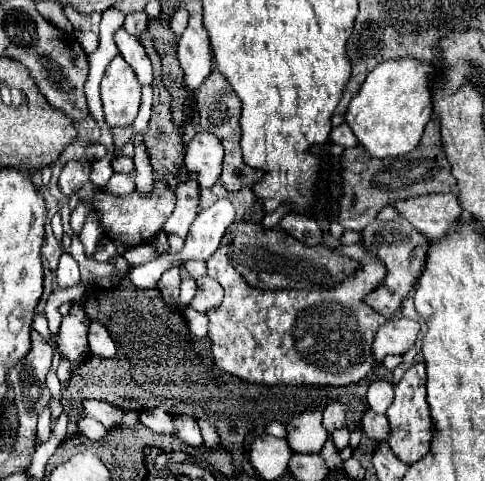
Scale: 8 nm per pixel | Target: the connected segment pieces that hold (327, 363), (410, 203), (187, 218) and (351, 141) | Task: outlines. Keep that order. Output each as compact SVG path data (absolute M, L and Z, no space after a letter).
M363 244L353 246L339 246L337 252L361 262L361 268L355 276L347 278L341 286L331 290L257 290L245 284L245 280L237 274L229 260L229 246L219 248L205 264L207 274L215 278L223 290L225 300L221 308L209 310L209 340L211 340L211 354L217 368L257 384L287 384L287 386L349 386L363 380L375 364L371 344L375 332L387 320L373 312L373 308L365 302L365 296L373 292L385 280L385 264L369 256Z
M453 192L399 200L393 206L429 240L445 238L453 224L463 216L463 208L459 206L457 194Z
M187 172L187 182L179 182L175 188L177 204L169 220L165 222L165 232L175 232L181 238L187 238L189 228L197 216L199 208L199 184L197 184L197 174Z
M341 124L341 126L333 128L333 132L331 132L331 140L333 140L335 144L341 144L343 148L353 148L353 146L359 144L357 138L355 138L355 134L349 130L347 124Z

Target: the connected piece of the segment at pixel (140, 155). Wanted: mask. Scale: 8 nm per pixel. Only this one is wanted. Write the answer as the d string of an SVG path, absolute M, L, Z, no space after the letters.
M141 138L133 140L135 144L135 168L137 168L137 176L135 176L135 184L137 184L137 192L141 194L149 194L153 188L153 170L149 166L145 148L141 146Z

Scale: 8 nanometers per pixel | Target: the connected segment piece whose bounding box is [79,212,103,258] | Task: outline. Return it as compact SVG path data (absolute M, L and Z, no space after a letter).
M89 212L85 222L83 222L83 228L79 232L79 238L81 238L83 246L85 246L85 254L89 258L91 258L91 254L93 254L93 250L95 250L101 236L103 236L103 230L101 230L101 224L99 224L99 214Z

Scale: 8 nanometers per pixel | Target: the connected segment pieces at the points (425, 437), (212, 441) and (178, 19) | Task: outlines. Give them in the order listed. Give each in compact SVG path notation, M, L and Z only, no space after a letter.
M419 362L411 366L399 384L395 386L395 400L387 410L387 418L391 424L391 434L389 434L389 444L397 458L401 462L413 464L419 458L423 458L429 452L429 440L431 440L431 416L429 416L429 404L427 404L427 390L425 390L425 364Z
M199 420L199 426L201 426L201 432L203 432L203 438L205 438L205 448L209 450L215 450L217 444L219 444L219 436L217 436L217 430L207 422L207 420Z
M183 6L177 8L177 12L171 16L169 24L171 24L171 30L173 30L177 36L183 34L183 30L185 30L185 26L187 26L187 18L189 18L189 14L187 14L187 10L185 10Z

